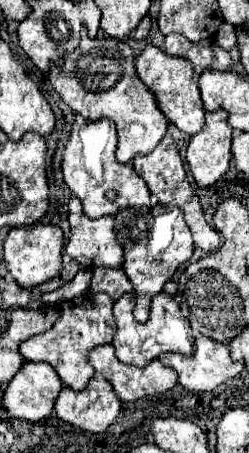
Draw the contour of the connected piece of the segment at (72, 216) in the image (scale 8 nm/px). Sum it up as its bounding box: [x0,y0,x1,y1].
[65,197,123,269]

